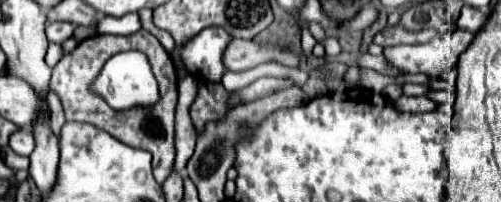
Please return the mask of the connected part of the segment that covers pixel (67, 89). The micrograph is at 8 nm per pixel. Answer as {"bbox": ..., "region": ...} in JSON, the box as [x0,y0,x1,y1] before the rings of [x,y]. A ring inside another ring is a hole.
{"bbox":[50,29,178,183],"region":[[[144,29],[134,35],[128,35],[128,37],[92,35],[84,41],[80,41],[70,55],[60,59],[60,63],[54,67],[52,81],[50,81],[50,87],[58,93],[58,97],[62,101],[66,121],[90,123],[130,147],[150,151],[154,157],[152,167],[154,167],[154,177],[158,179],[158,183],[166,181],[166,177],[170,175],[170,171],[174,167],[174,157],[176,157],[176,149],[174,149],[174,107],[176,107],[176,99],[178,99],[176,85],[178,85],[178,73],[176,73],[176,65],[174,65],[170,53],[166,53],[164,47],[160,45],[160,41]],[[130,49],[146,53],[152,73],[158,81],[160,99],[158,99],[158,103],[154,103],[150,107],[132,107],[132,109],[124,109],[124,111],[114,111],[114,109],[110,109],[110,105],[106,105],[106,101],[102,101],[92,91],[92,83],[96,81],[98,73],[102,71],[102,65],[114,53],[130,51]]]}

